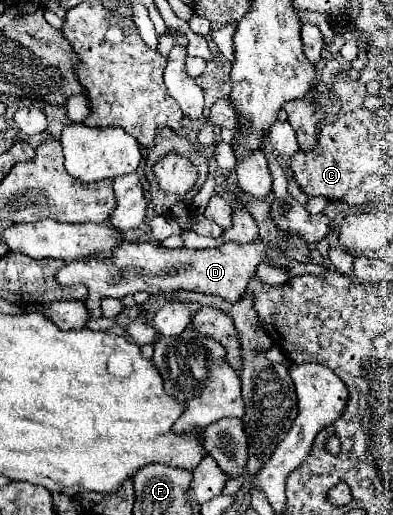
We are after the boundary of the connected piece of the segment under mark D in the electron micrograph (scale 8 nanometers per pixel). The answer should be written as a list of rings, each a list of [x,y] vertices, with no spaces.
[[[261,239],[249,245],[225,243],[221,249],[167,249],[163,245],[121,245],[115,257],[109,261],[99,259],[79,259],[67,263],[59,273],[59,285],[87,285],[89,295],[85,299],[91,318],[102,316],[100,308],[103,297],[123,299],[129,293],[145,291],[149,295],[175,293],[175,291],[197,291],[211,293],[235,303],[247,289],[249,279],[255,275],[259,263],[269,263],[273,267],[291,265],[283,253],[267,249]]]

